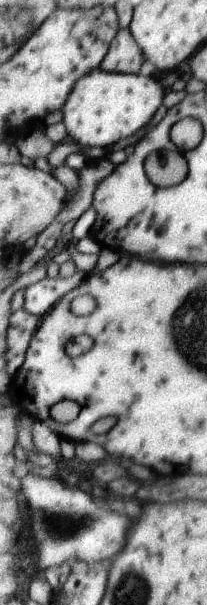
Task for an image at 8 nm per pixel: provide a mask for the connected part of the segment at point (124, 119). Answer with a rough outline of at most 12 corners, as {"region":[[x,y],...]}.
{"region":[[99,67],[62,109],[70,140],[117,143],[163,105],[150,76]]}

